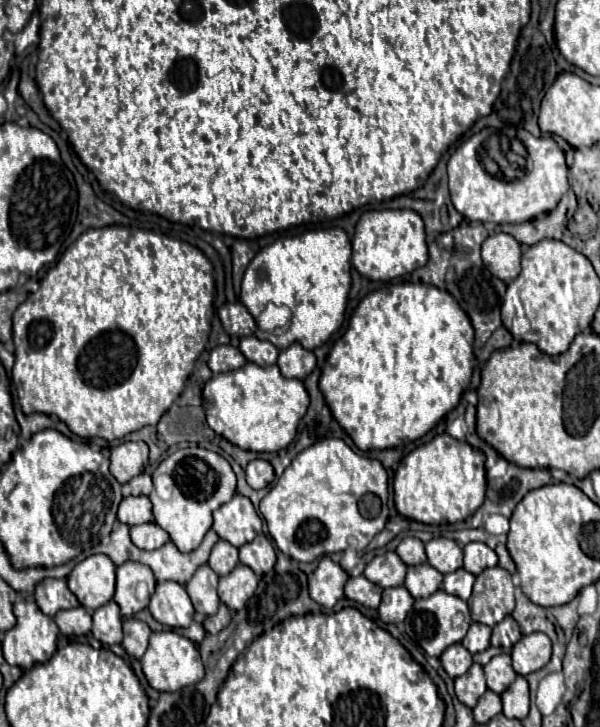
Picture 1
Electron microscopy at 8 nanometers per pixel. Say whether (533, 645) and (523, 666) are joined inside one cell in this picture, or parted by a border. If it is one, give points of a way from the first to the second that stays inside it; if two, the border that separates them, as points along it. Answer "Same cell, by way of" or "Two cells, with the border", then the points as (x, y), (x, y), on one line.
Same cell, by way of (531, 656)

